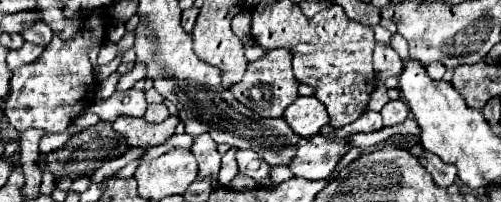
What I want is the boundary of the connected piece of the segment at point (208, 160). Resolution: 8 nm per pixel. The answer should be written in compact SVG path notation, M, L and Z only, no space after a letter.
M209 133L197 135L193 145L191 145L191 153L195 155L197 163L199 163L199 177L215 177L217 181L217 173L221 167L221 155L217 153L217 143L211 139Z

